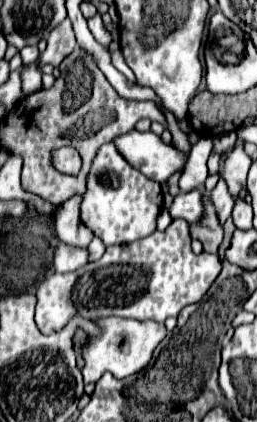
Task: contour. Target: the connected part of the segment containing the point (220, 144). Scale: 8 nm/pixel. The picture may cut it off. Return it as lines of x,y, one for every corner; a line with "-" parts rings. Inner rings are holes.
222,133
222,135
214,137
214,151
218,155
222,155
230,147
234,147
234,141
236,141
236,133

